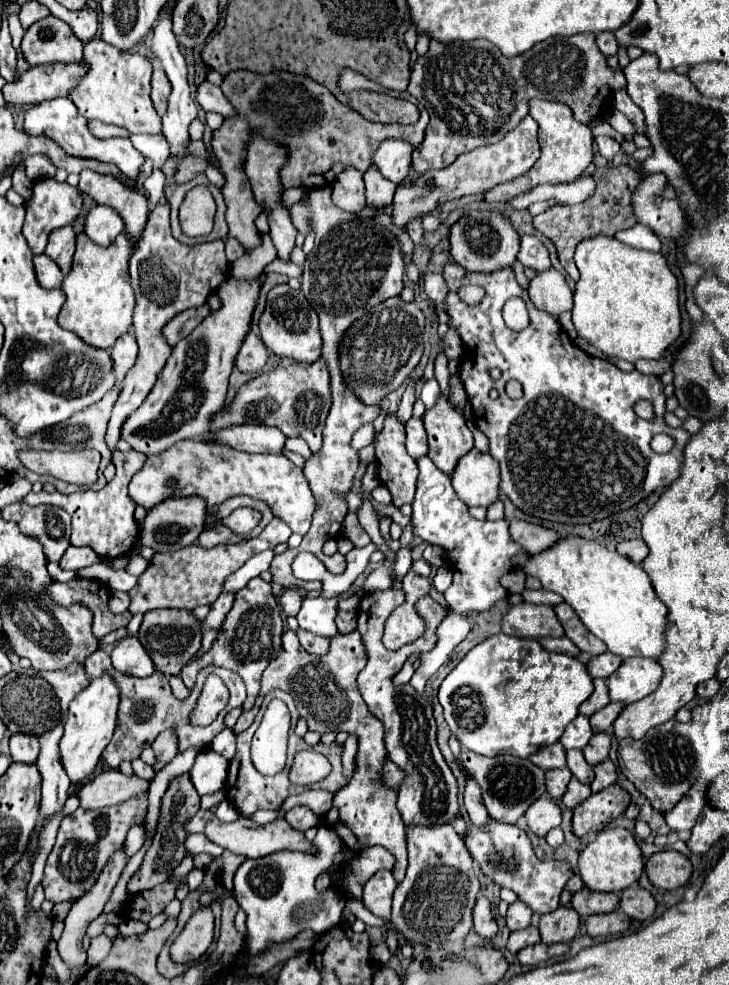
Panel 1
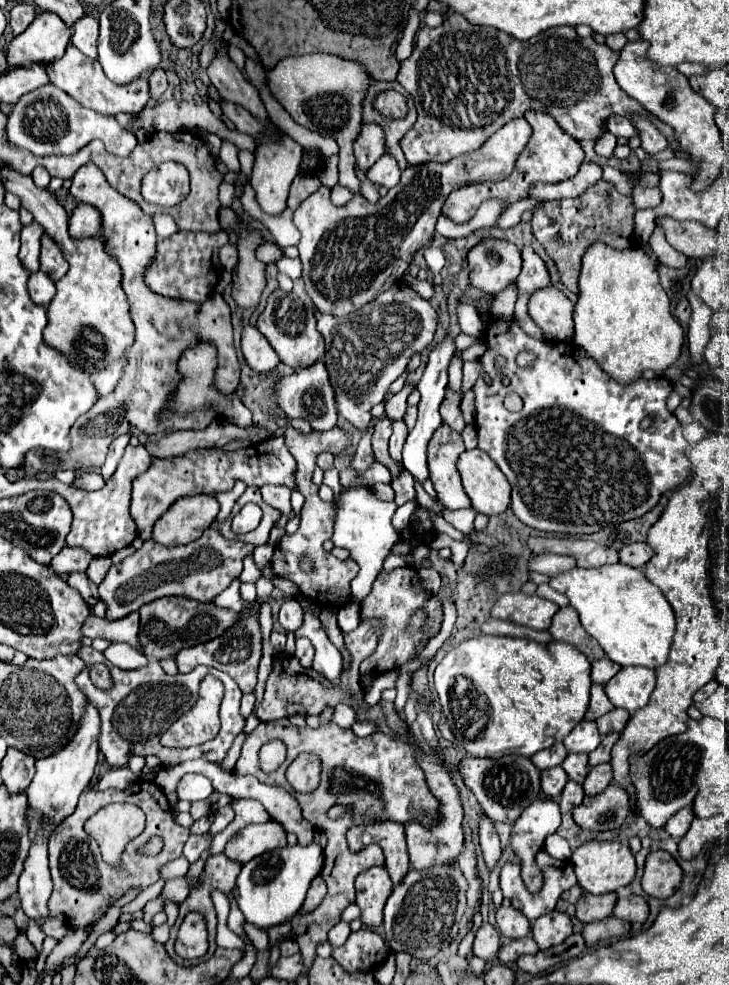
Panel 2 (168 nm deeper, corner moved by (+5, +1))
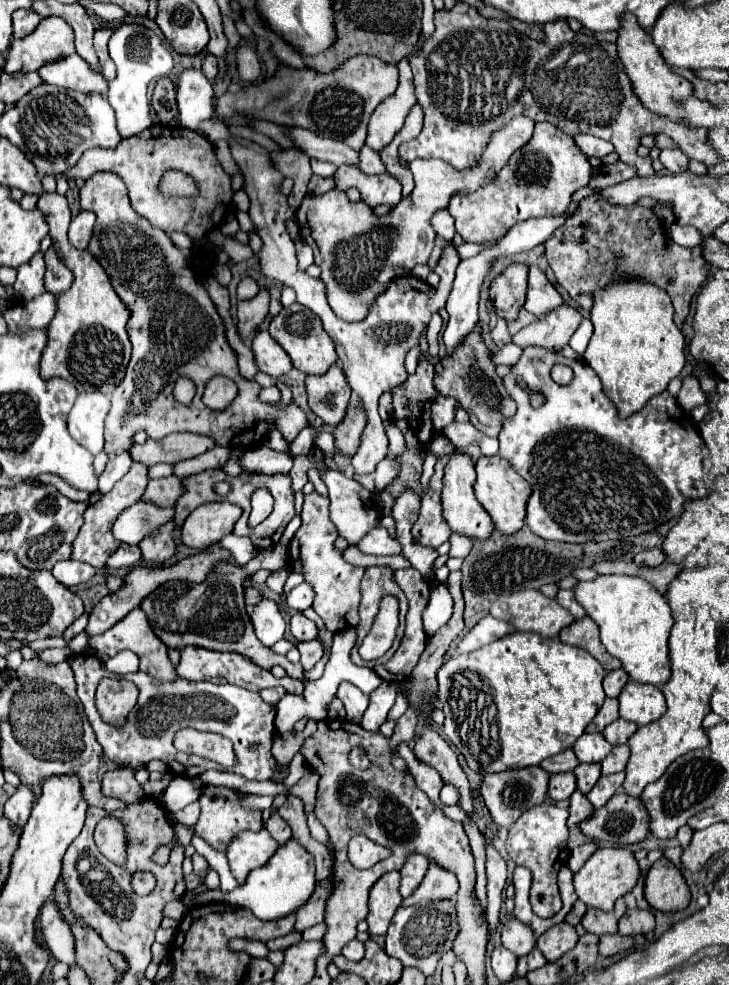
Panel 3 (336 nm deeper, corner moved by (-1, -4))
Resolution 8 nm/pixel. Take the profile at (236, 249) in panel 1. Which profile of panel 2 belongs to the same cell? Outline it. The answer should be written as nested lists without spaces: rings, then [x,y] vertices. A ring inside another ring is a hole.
[[[228,242],[220,248],[220,264],[224,266],[224,270],[232,272],[234,266],[238,262],[238,250],[236,250],[236,244],[234,242]]]

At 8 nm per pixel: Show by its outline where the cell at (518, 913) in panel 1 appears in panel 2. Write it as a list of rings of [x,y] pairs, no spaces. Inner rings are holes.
[[[512,906],[496,910],[496,926],[498,926],[500,934],[510,938],[510,940],[522,938],[522,936],[526,936],[530,932],[528,918],[522,912],[518,912],[516,908],[512,908]]]

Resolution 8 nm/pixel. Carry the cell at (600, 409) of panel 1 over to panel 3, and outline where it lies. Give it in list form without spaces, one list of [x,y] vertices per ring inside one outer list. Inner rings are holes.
[[[540,347],[524,349],[520,361],[512,367],[512,373],[504,377],[504,385],[508,385],[508,393],[512,393],[518,403],[518,411],[516,417],[504,421],[504,429],[498,435],[500,455],[512,461],[512,467],[532,485],[526,525],[538,537],[564,543],[588,543],[644,535],[670,519],[680,517],[682,507],[688,501],[702,499],[709,494],[704,483],[706,471],[702,467],[702,461],[708,457],[708,449],[692,417],[680,409],[668,391],[652,397],[652,401],[648,401],[640,413],[628,417],[628,421],[620,421],[620,417],[616,417],[616,407],[604,395],[602,383],[592,367],[582,359],[572,361]],[[556,363],[568,365],[574,371],[570,385],[562,387],[552,381],[550,369]],[[518,379],[522,379],[530,389],[546,395],[546,403],[540,409],[530,407],[528,391],[518,387]]]

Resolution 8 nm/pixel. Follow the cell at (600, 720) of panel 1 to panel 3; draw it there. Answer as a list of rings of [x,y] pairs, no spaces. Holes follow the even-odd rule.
[[[616,719],[612,725],[608,725],[602,735],[610,741],[610,745],[620,745],[620,743],[626,743],[634,733],[636,733],[636,725],[634,723],[628,723],[626,719]]]

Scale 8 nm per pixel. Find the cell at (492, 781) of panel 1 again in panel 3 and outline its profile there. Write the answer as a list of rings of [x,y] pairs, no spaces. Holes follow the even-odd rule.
[[[540,767],[508,769],[504,773],[490,773],[490,775],[486,775],[480,793],[484,797],[484,803],[486,803],[492,819],[494,819],[494,823],[510,827],[510,825],[516,823],[516,819],[524,811],[540,805],[544,801],[544,797],[546,797],[548,779],[550,779],[550,775],[544,769],[540,769]]]

